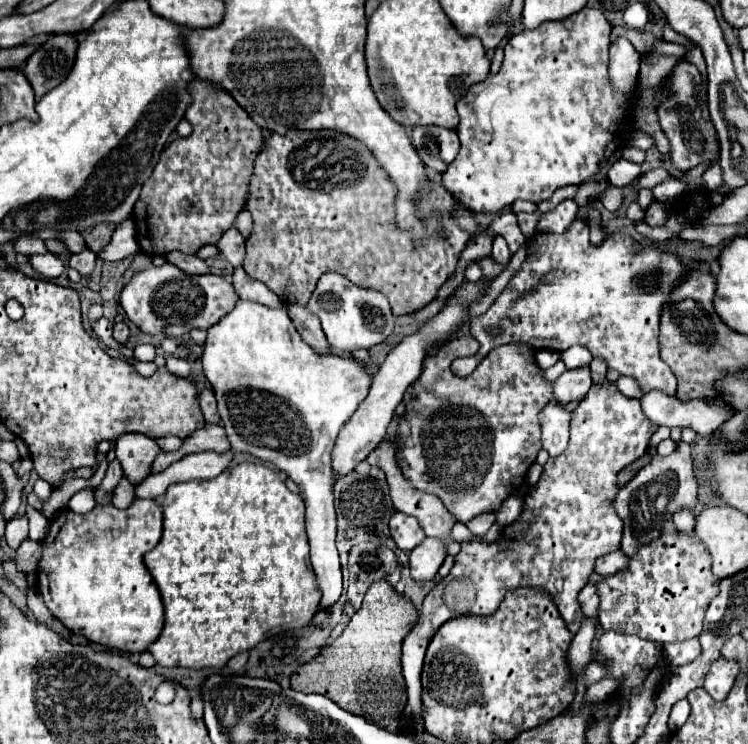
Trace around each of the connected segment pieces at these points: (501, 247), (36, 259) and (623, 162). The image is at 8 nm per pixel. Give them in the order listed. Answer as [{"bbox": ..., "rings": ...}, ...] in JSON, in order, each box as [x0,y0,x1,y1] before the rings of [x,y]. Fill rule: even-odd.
[{"bbox":[491,237,511,263],"rings":[[[497,237],[497,239],[493,241],[493,253],[491,253],[491,255],[493,255],[495,261],[499,261],[499,263],[507,263],[507,261],[511,259],[509,247],[507,247],[507,243],[505,243],[503,237]]]},{"bbox":[29,253,65,279],"rings":[[[53,253],[31,255],[29,261],[31,261],[33,269],[35,269],[37,273],[41,273],[43,277],[47,277],[47,279],[55,279],[55,277],[59,277],[59,275],[63,273],[63,269],[65,269],[63,261],[61,261],[57,255],[53,255]]]},{"bbox":[611,159,641,187],"rings":[[[617,159],[611,165],[611,185],[615,187],[625,187],[633,183],[641,175],[641,165],[635,165],[627,159]]]}]

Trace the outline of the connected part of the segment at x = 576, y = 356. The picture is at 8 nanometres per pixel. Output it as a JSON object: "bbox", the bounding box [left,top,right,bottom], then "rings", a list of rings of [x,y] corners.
{"bbox":[561,345,593,369],"rings":[[[575,345],[575,347],[567,349],[567,351],[563,351],[563,353],[561,353],[561,359],[565,361],[565,365],[567,365],[569,369],[575,369],[575,367],[585,367],[585,365],[589,365],[591,359],[593,359],[593,355],[589,353],[587,347]]]}

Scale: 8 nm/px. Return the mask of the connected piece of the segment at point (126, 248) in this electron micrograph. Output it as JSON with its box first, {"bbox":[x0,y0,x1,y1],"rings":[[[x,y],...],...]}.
{"bbox":[99,217,139,261],"rings":[[[129,217],[125,223],[117,225],[113,239],[109,241],[109,247],[99,253],[101,261],[123,261],[129,255],[139,253],[137,237],[135,237],[135,219]]]}

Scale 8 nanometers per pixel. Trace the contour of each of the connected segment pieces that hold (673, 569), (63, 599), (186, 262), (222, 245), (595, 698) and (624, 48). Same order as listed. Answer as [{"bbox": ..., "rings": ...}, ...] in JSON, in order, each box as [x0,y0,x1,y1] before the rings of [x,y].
[{"bbox":[597,533,719,643],"rings":[[[663,533],[653,543],[641,547],[641,551],[633,555],[633,559],[629,559],[629,565],[625,569],[597,583],[597,595],[601,599],[599,625],[603,627],[603,631],[621,631],[625,635],[637,635],[641,639],[659,643],[675,643],[699,637],[703,631],[705,611],[717,597],[717,583],[719,579],[711,573],[709,551],[705,551],[705,545],[701,543],[701,539],[697,539],[695,533]]]},{"bbox":[37,499,163,653],"rings":[[[135,499],[125,511],[113,505],[97,505],[87,515],[63,511],[49,527],[43,541],[43,557],[37,567],[37,591],[43,595],[47,609],[71,633],[85,635],[91,643],[125,653],[143,653],[161,635],[163,629],[163,601],[161,593],[143,563],[143,555],[151,551],[163,531],[163,511],[151,499]]]},{"bbox":[165,251,209,275],"rings":[[[171,251],[165,257],[167,257],[169,263],[177,265],[179,269],[183,269],[189,275],[205,275],[205,273],[209,273],[209,265],[203,259],[195,257],[195,255],[185,255],[181,251]]]},{"bbox":[215,227,245,267],"rings":[[[231,227],[223,237],[221,241],[215,244],[217,249],[227,257],[227,261],[233,265],[233,267],[239,267],[243,263],[243,257],[245,257],[245,239],[243,235]]]},{"bbox":[585,677,619,703],"rings":[[[605,677],[601,679],[599,683],[593,683],[589,689],[587,689],[587,695],[585,695],[585,703],[603,703],[609,699],[609,695],[617,689],[619,681]]]},{"bbox":[609,37,641,93],"rings":[[[617,37],[611,41],[609,73],[611,73],[611,83],[621,93],[629,93],[629,91],[633,93],[637,83],[637,73],[639,73],[639,61],[641,55],[635,51],[635,47],[627,37]]]}]

